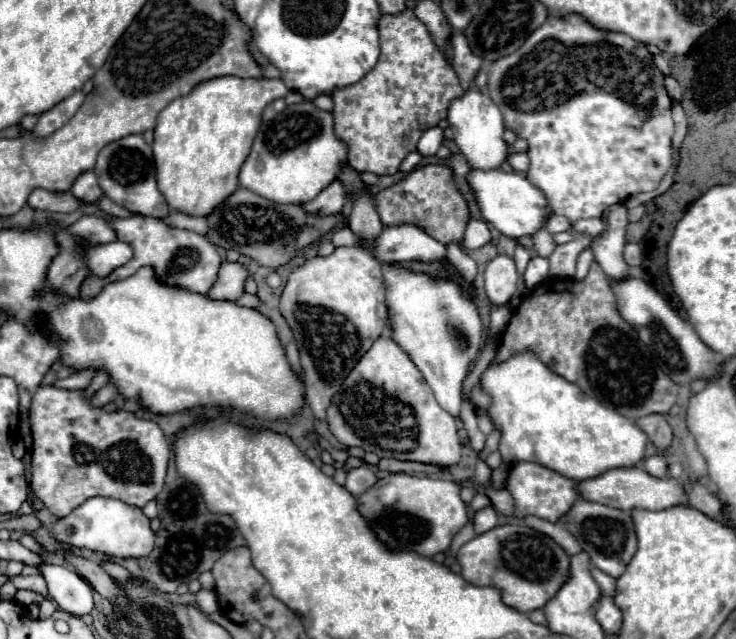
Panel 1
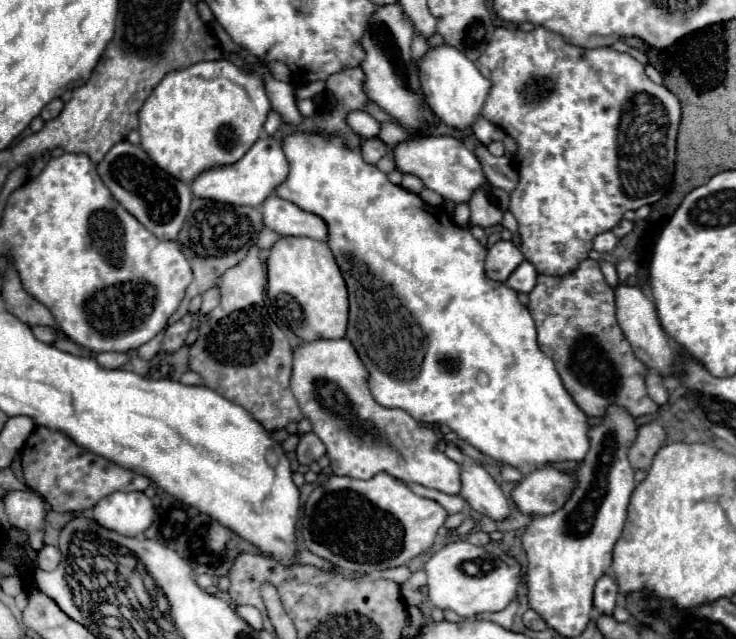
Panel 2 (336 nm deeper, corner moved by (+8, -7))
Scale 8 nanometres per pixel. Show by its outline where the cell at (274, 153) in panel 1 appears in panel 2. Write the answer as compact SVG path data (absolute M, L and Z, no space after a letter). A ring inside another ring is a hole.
M264 136L236 164L202 172L192 182L192 192L198 198L212 198L212 200L220 200L220 202L228 202L236 206L258 208L288 178L288 172L290 168L288 168L288 160L284 156L282 144L270 136Z

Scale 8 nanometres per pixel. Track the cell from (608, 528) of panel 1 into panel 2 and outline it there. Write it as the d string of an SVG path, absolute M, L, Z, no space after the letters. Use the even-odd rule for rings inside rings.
M604 574L598 582L596 582L596 590L594 590L594 606L598 612L602 614L612 614L614 606L618 600L618 584Z

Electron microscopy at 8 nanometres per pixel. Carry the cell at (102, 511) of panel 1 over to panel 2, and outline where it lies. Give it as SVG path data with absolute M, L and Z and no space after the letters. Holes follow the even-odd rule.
M112 492L94 506L94 522L120 536L136 538L152 524L154 506L144 492Z

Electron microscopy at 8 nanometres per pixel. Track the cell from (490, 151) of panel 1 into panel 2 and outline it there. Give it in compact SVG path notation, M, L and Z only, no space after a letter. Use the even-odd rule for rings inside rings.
M448 46L432 48L428 56L422 60L418 76L428 106L442 124L454 130L466 130L482 116L482 108L490 94L492 82L480 76L474 62L470 62L462 52L456 52L456 48L448 48Z

